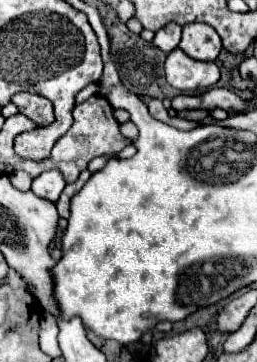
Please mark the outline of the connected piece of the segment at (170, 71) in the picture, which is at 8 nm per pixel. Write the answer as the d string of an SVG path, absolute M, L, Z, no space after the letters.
M174 49L166 59L166 81L180 91L204 91L220 79L216 63L202 63L188 57L182 49Z

